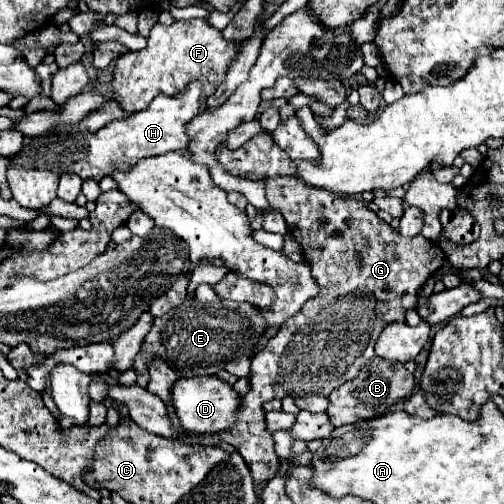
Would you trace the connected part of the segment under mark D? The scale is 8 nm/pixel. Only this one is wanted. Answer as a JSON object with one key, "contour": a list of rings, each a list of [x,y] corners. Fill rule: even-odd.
{"contour":[[[197,376],[197,378],[179,378],[173,386],[173,406],[183,428],[193,434],[213,434],[229,430],[235,424],[235,414],[241,408],[241,394],[233,390],[231,384],[219,380],[217,376]]]}

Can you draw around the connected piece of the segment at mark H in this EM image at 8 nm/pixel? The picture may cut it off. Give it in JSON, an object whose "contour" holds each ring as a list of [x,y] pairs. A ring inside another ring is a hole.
{"contour":[[[191,82],[183,92],[175,96],[159,94],[145,110],[131,114],[129,118],[113,120],[97,132],[69,132],[69,134],[45,134],[37,138],[27,138],[23,148],[9,158],[9,166],[53,170],[57,176],[75,172],[81,180],[99,182],[105,176],[111,176],[115,170],[129,170],[141,158],[159,156],[169,150],[181,150],[187,146],[189,138],[185,134],[185,124],[197,114],[205,112],[205,102],[199,102],[201,84]]]}

